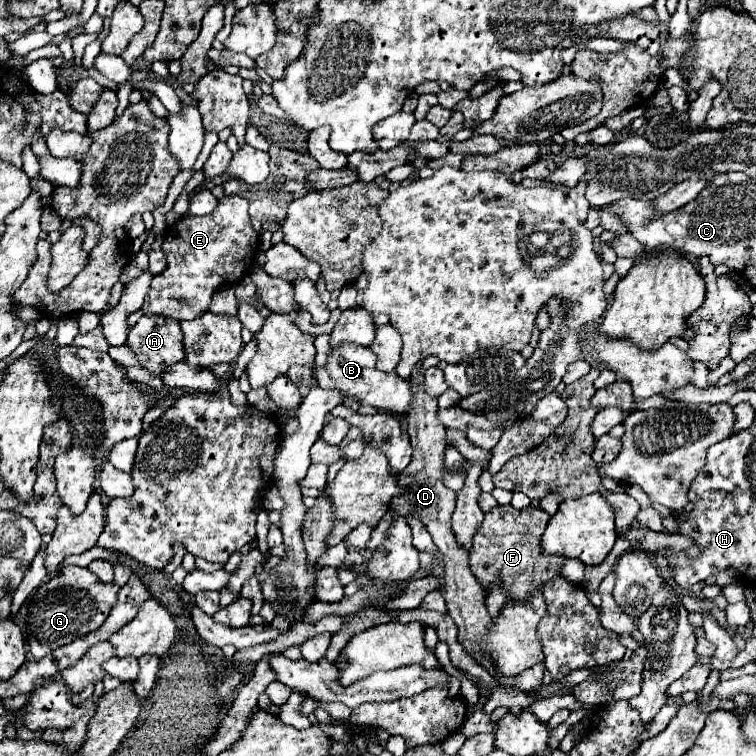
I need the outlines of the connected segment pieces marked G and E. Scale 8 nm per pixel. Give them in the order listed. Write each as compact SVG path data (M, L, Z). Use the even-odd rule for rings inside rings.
M64 567L62 573L30 593L26 633L34 659L42 659L50 651L96 631L108 617L118 595L116 583L102 583L86 567ZM66 585L66 587L64 587ZM62 597L62 599L60 599ZM66 597L66 599L64 599Z
M224 195L218 207L204 215L184 215L174 221L164 235L162 253L168 265L162 273L152 277L150 291L144 299L142 311L152 315L174 317L176 321L194 319L208 311L212 295L224 285L234 285L240 281L248 265L252 265L258 249L258 233L252 229L248 217L248 201L238 195Z

